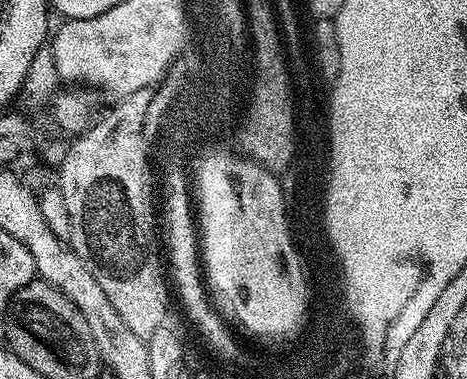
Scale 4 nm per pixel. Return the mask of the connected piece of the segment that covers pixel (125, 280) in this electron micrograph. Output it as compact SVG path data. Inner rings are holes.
M147 89L119 98L113 104L116 106L104 118L100 117L71 142L72 146L69 144L65 148L64 157L58 163L58 187L62 191L62 199L66 199L66 211L70 215L70 235L67 238L70 248L84 260L86 267L90 267L94 279L98 279L98 287L106 291L106 299L110 299L114 311L118 311L122 323L126 323L126 327L130 327L134 335L145 339L154 335L154 331L165 328L168 293L170 295L166 269L162 264L162 245L159 240L156 242L158 209L155 204L152 206L154 178L145 173L145 152L139 141L142 115L147 111L151 99L152 93Z

